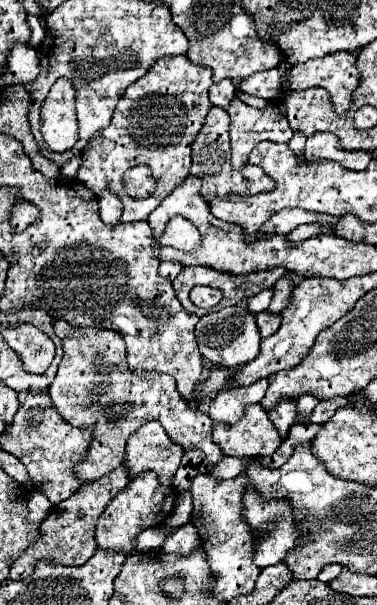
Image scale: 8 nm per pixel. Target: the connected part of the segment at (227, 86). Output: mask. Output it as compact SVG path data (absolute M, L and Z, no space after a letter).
M224 79L220 83L214 83L210 87L210 101L212 105L216 107L222 107L222 109L228 109L230 101L236 97L236 89L234 89L234 83L230 79Z

